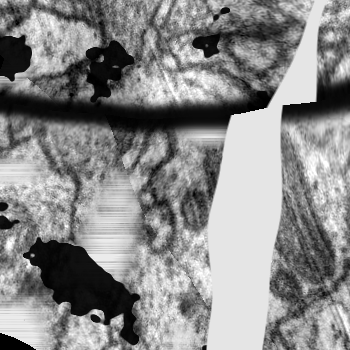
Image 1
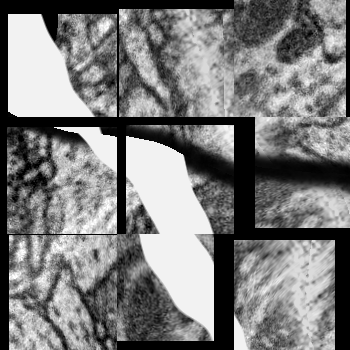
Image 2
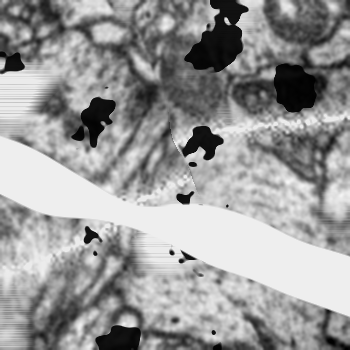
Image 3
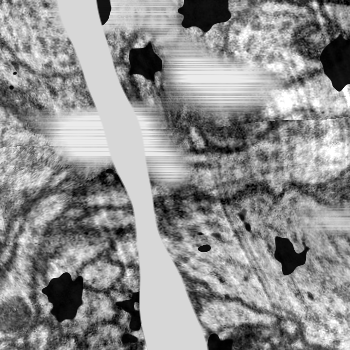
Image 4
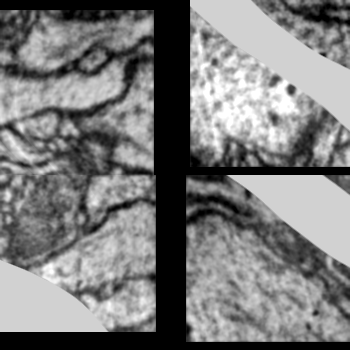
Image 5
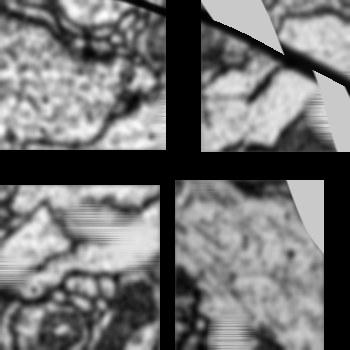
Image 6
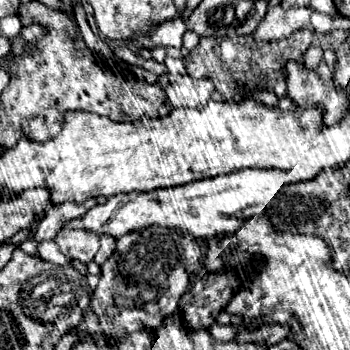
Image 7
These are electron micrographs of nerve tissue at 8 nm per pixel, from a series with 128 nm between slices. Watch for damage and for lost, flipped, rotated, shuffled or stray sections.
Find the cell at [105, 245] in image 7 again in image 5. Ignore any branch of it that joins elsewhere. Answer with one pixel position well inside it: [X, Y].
[68, 129]

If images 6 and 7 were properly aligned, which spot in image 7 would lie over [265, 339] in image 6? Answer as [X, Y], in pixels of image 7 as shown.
[280, 346]

